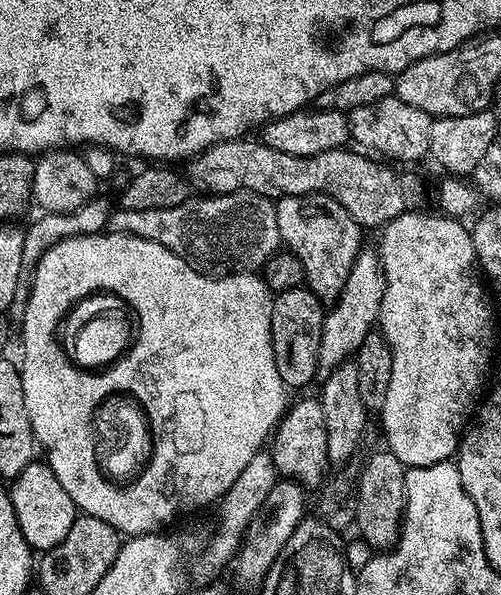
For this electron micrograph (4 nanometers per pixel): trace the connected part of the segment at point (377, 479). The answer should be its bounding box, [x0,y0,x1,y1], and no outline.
[354,448,406,552]

